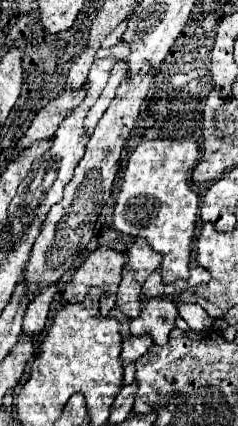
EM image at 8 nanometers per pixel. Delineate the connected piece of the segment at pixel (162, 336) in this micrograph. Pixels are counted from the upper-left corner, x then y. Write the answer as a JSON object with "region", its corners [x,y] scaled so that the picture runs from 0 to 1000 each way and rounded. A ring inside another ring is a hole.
{"region":[[[634,700],[601,728],[592,742],[550,751],[550,784],[592,789],[626,779],[643,789],[651,808],[693,808],[710,779],[735,765],[744,746],[744,718],[710,700]]]}

